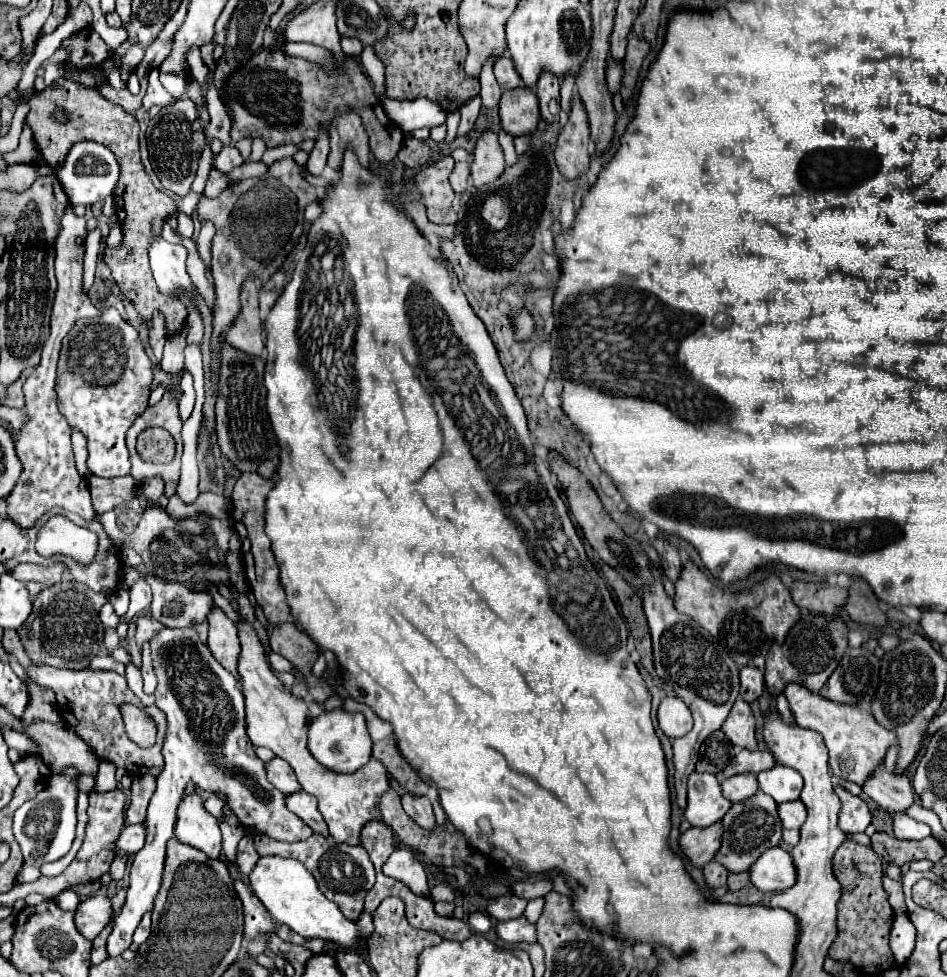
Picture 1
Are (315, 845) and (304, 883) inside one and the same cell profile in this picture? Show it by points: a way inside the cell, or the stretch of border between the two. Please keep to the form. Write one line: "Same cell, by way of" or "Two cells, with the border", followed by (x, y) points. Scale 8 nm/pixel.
Two cells, with the border (261, 857), (283, 856), (299, 860), (306, 867), (306, 870), (312, 874), (324, 896), (335, 902), (346, 918), (357, 920), (363, 911)

